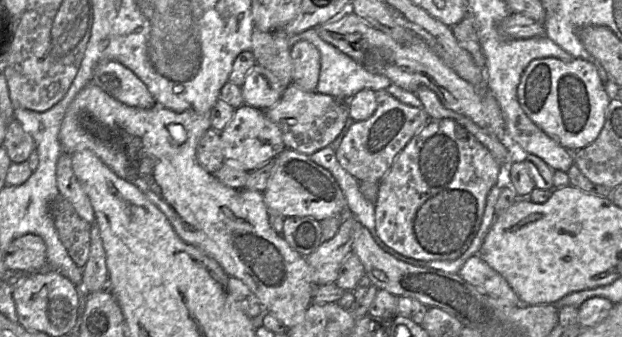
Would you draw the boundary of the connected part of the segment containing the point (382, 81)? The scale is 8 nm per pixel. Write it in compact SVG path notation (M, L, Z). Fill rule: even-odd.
M310 28L300 34L288 36L288 44L291 48L298 41L308 41L316 47L320 54L320 73L315 91L320 94L330 95L340 100L349 100L363 89L373 92L386 90L392 82L385 76L372 74L357 64L352 58L322 40L316 28Z

